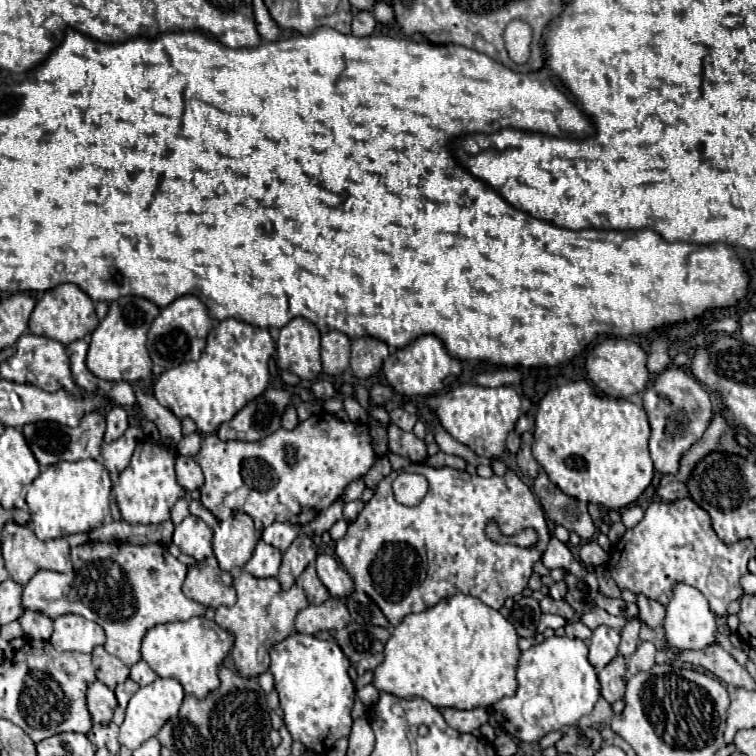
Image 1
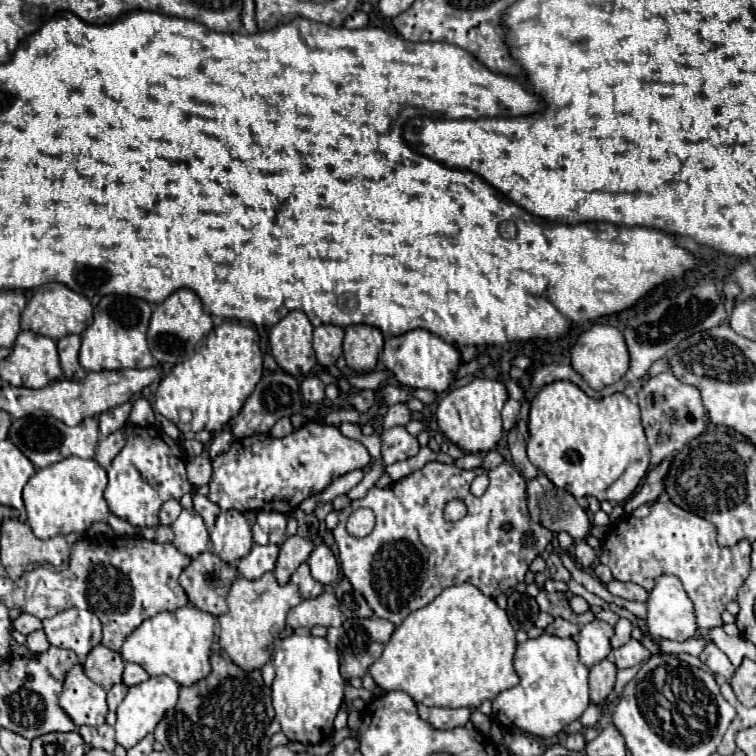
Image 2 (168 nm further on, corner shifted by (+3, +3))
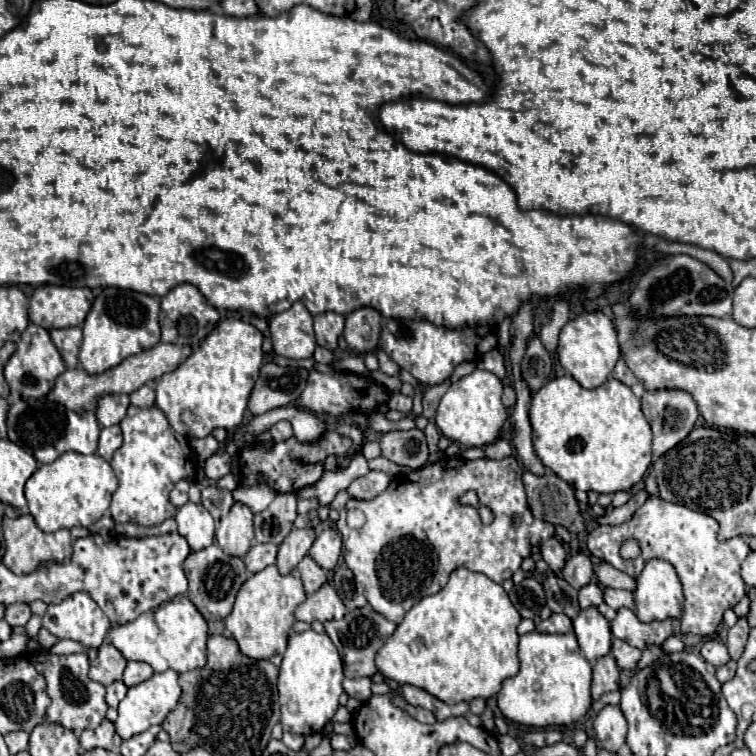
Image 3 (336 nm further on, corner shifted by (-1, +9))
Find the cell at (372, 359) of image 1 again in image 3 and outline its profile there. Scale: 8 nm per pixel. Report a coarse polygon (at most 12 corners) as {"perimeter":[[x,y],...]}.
{"perimeter":[[370,306],[346,316],[344,338],[356,354],[372,352],[382,314]]}

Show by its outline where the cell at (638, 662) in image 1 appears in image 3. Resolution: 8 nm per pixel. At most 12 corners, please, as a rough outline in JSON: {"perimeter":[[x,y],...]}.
{"perimeter":[[616,638],[612,654],[620,668],[636,668],[642,650]]}

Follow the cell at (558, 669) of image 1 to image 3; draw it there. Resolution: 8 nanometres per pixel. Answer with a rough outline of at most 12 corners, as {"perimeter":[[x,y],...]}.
{"perimeter":[[574,632],[520,636],[496,696],[508,720],[570,726],[592,666]]}

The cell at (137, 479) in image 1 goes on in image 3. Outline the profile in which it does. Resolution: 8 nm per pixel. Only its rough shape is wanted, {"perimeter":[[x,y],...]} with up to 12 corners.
{"perimeter":[[128,406],[114,452],[116,524],[174,518],[196,456],[158,408]]}

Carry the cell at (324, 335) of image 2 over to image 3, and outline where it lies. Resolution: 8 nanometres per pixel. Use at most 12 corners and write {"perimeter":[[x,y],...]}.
{"perimeter":[[336,312],[314,316],[316,342],[328,350],[338,346],[344,316]]}

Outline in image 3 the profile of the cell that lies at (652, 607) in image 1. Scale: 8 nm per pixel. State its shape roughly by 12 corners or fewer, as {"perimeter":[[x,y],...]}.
{"perimeter":[[608,562],[596,576],[608,588],[634,590],[636,580]]}

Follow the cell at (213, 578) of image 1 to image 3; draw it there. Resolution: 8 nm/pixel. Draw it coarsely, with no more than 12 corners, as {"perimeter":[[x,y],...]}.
{"perimeter":[[216,544],[190,552],[188,598],[224,620],[248,578],[242,558]]}

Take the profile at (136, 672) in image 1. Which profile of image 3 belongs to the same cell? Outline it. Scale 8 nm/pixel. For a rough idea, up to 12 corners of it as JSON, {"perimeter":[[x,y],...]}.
{"perimeter":[[128,662],[122,682],[128,688],[148,680],[154,670],[146,662]]}

